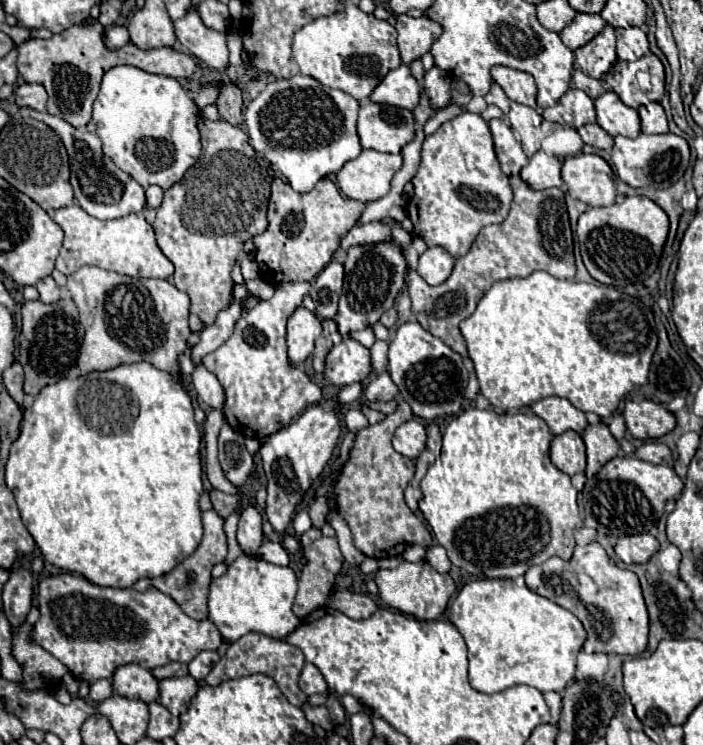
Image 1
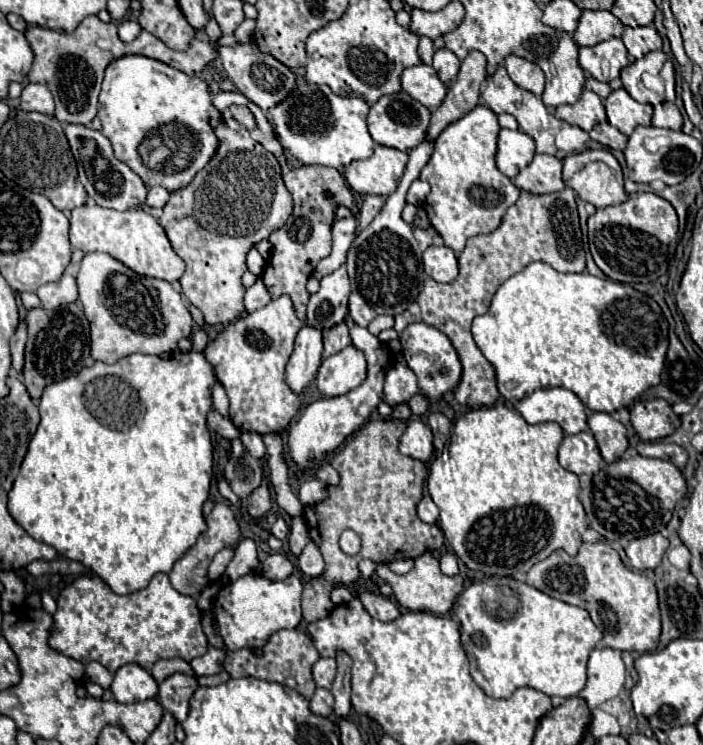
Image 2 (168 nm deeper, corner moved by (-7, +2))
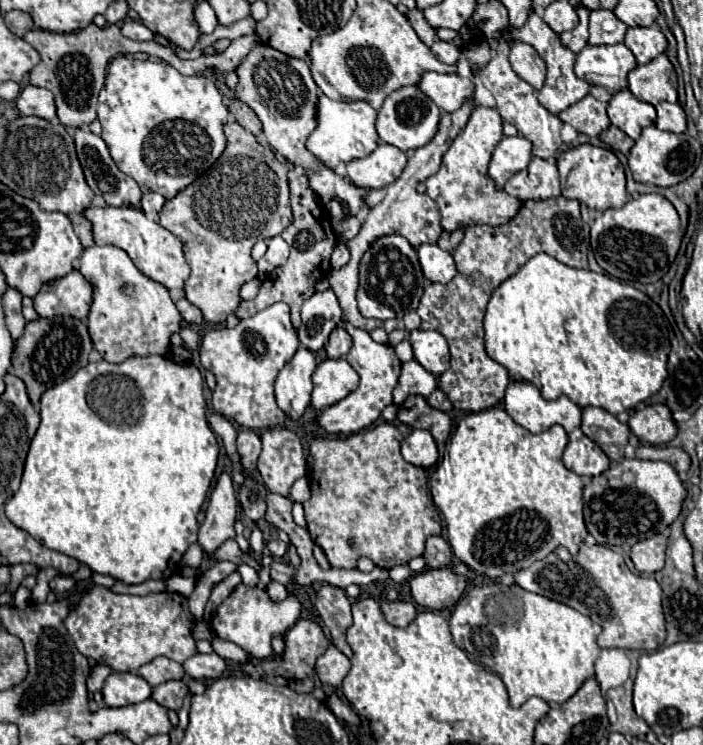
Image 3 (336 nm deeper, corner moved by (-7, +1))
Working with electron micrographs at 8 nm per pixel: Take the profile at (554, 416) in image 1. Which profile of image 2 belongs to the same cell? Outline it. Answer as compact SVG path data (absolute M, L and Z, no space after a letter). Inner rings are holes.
M537 389L529 397L517 403L517 411L525 417L527 423L545 423L555 421L565 433L587 431L587 409L579 397L565 389Z

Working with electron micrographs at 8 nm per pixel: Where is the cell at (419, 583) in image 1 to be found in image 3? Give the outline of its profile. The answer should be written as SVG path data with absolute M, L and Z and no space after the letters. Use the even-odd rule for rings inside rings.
M451 568L425 570L413 576L409 586L413 600L431 610L451 610L467 588L465 578Z

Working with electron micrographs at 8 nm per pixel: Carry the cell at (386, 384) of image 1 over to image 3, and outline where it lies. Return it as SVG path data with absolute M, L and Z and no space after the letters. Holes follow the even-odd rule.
M417 360L403 362L403 372L399 378L399 386L393 392L393 402L401 404L409 394L429 396L437 388L437 376L429 374Z

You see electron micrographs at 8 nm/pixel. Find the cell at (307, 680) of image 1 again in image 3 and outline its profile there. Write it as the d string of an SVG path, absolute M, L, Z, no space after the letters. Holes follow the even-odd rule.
M331 644L331 646L325 650L325 654L321 654L321 656L317 658L315 672L317 672L319 680L321 680L321 684L331 686L331 688L337 688L337 686L343 682L343 678L345 678L345 674L349 672L349 668L351 668L349 658Z

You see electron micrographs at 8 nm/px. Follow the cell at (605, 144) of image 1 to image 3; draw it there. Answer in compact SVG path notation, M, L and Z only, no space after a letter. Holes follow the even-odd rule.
M609 126L605 132L601 132L601 140L605 142L605 144L609 144L613 150L619 150L619 152L623 152L625 156L629 156L629 150L633 148L633 140L623 132L623 130L619 130L617 126Z

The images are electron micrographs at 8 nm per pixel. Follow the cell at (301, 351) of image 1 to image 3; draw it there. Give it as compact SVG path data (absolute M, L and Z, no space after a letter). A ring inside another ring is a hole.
M299 346L291 362L279 372L275 382L277 406L291 418L299 420L311 400L311 374L315 372L315 354Z

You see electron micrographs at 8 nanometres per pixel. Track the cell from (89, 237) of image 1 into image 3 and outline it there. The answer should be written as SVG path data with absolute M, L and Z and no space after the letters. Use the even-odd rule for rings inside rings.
M109 206L109 208L87 208L83 214L93 224L95 244L99 246L113 244L123 248L147 278L163 284L167 290L185 286L185 280L189 278L191 270L183 256L183 242L177 236L173 236L169 230L159 226L157 222L149 220L143 214L143 210L133 206L121 206L121 208Z

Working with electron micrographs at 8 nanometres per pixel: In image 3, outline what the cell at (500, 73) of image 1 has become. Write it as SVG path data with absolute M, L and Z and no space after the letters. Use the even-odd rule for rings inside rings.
M513 42L509 54L513 70L529 82L535 90L541 90L545 84L545 62L537 54L537 50L525 42Z

